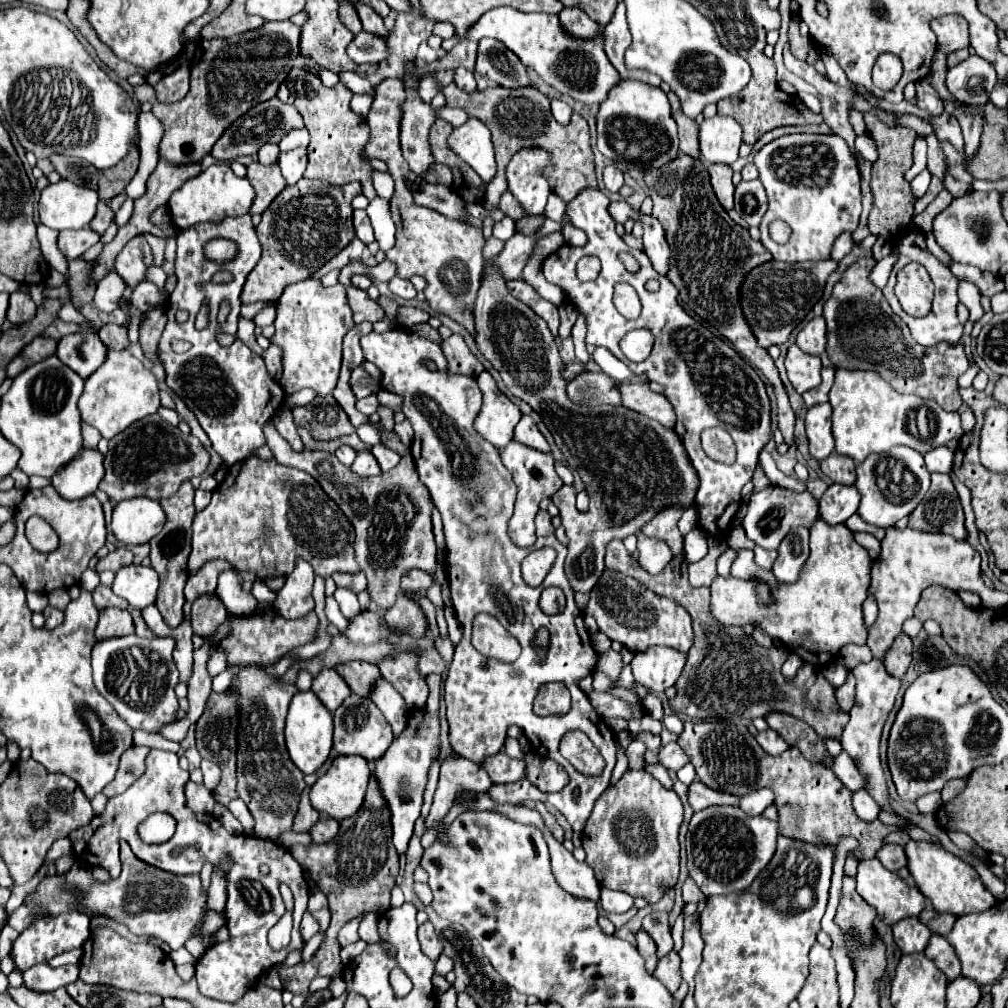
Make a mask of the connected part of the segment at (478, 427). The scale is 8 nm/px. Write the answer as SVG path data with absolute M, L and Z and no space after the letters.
M489 371L477 375L479 389L483 393L483 407L473 423L475 431L497 449L503 449L513 439L513 429L519 423L519 407L499 391Z

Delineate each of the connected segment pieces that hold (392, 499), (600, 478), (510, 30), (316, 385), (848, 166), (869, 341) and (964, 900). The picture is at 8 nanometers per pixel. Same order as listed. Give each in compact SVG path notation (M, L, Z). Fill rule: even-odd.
M267 421L263 425L267 433L267 447L273 451L277 463L307 471L323 487L323 491L339 505L345 517L355 529L355 559L361 571L367 575L367 593L371 601L387 611L395 605L399 595L401 577L411 569L435 569L435 537L431 527L433 501L427 487L421 483L415 471L415 461L407 453L399 465L377 477L359 477L347 469L333 453L325 451L293 451L293 447L279 435L275 425Z
M487 267L487 277L483 287L477 293L475 305L473 305L473 319L475 319L475 343L481 351L481 355L501 373L507 389L527 401L545 421L549 427L557 447L563 451L569 467L575 467L587 483L587 493L591 497L591 507L587 513L579 513L575 507L575 487L565 485L553 495L553 503L561 511L563 527L569 537L567 543L567 559L565 559L565 573L569 579L569 585L573 591L589 593L593 585L599 581L605 563L605 545L613 537L627 537L635 535L645 523L649 523L657 513L661 513L665 507L681 507L689 509L693 507L695 493L699 487L699 477L695 475L695 469L683 449L683 443L679 441L677 433L673 429L663 427L661 423L639 415L623 405L611 407L611 405L601 405L601 407L585 407L585 405L575 405L569 401L565 393L565 363L559 355L559 349L555 345L555 337L549 331L547 323L535 315L527 305L523 305L519 299L511 297L507 293L505 281Z
M495 7L483 13L479 21L465 31L463 41L479 41L485 35L499 39L507 49L511 49L521 59L521 63L527 69L533 69L545 83L555 87L559 93L569 95L575 101L581 101L585 105L593 105L593 103L599 105L607 99L615 83L621 81L619 73L609 63L603 51L605 45L603 29L605 25L599 25L595 37L579 39L575 35L569 35L561 27L559 15L523 13L513 7Z
M305 279L287 285L277 301L273 343L283 349L283 385L285 393L297 393L305 387L317 395L329 395L339 379L341 369L341 341L347 331L353 329L351 309L347 305L345 287L323 287L319 279Z
M797 133L797 135L783 135L771 143L767 143L755 155L755 165L759 169L759 179L769 197L769 209L761 221L761 243L765 249L771 251L775 261L799 263L799 261L821 261L831 257L831 247L835 239L849 231L853 233L859 223L862 212L861 176L858 160L849 145L839 135L813 135L813 133ZM781 219L791 227L791 239L785 245L775 243L769 237L769 223Z
M873 257L859 259L851 265L833 287L831 299L825 303L823 315L829 329L827 355L833 367L877 371L895 391L911 393L921 399L933 399L945 411L957 411L961 407L957 377L969 369L963 345L921 347L911 341L907 325L891 311L883 293L869 281L867 275L873 265ZM943 371L947 371L947 375L941 375Z
M909 841L905 845L905 855L909 873L913 875L919 891L931 901L937 913L951 913L955 917L961 917L969 913L987 911L995 905L995 897L985 889L979 873L969 863L949 853L941 845L929 841Z

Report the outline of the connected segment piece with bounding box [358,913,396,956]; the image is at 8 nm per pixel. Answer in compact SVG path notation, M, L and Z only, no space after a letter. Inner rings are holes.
M368 913L363 921L360 923L358 934L361 940L365 941L368 944L379 943L382 944L390 953L390 955L395 956L396 949L384 943L378 933L377 923L379 916L375 913Z

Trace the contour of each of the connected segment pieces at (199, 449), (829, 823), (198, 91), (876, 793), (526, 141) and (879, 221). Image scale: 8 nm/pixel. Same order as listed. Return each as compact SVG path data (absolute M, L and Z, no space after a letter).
M149 415L123 433L115 435L109 441L109 453L105 455L105 477L99 483L99 489L105 491L113 501L123 501L131 497L149 497L165 499L175 493L175 489L195 475L201 475L207 467L207 451L193 435L183 435L177 427L159 421L155 425L155 415Z
M685 721L685 729L677 743L693 763L697 777L711 789L745 795L749 789L769 787L775 793L775 805L779 809L779 833L797 837L803 841L827 841L835 847L843 835L853 835L859 841L859 849L853 851L857 859L875 857L875 851L883 845L883 837L899 827L883 825L877 821L861 821L851 809L851 791L821 763L807 761L799 749L789 747L783 755L767 755L747 731L747 727L713 723L713 721Z
M281 21L281 23L265 23L263 27L255 31L247 31L241 35L233 35L229 39L201 39L197 43L197 51L191 61L193 69L193 85L183 101L177 103L159 103L155 97L155 89L151 85L135 85L135 97L139 103L149 101L153 105L155 117L159 117L165 125L165 137L159 145L159 157L169 161L171 165L189 165L189 163L199 163L205 155L211 153L211 145L221 137L221 133L241 115L245 115L249 109L255 105L275 97L279 85L283 79L289 75L289 71L301 63L299 57L299 33L301 29L293 25L291 21Z
M871 659L869 663L861 663L853 669L853 675L857 679L857 697L855 697L855 705L849 711L849 723L845 725L843 737L841 737L841 745L843 749L849 753L849 757L853 759L855 767L859 769L859 773L865 779L865 789L867 793L875 799L875 803L881 807L881 811L887 811L891 815L895 815L895 809L891 807L891 797L887 793L887 785L885 785L885 775L881 769L881 761L879 761L879 739L881 739L881 731L883 725L887 721L887 715L895 703L897 691L901 681L891 677L885 671L883 661L879 659Z
M447 85L443 89L443 95L447 101L445 103L447 107L459 107L459 109L467 111L469 117L477 117L491 131L495 159L497 159L497 175L487 185L487 201L483 203L485 209L495 209L501 193L507 189L505 167L507 167L507 161L511 159L511 155L515 151L519 151L521 147L529 147L529 145L539 145L553 153L553 163L547 169L547 179L549 179L553 193L559 195L565 203L569 203L579 191L583 191L587 187L597 189L593 151L591 151L591 143L589 143L589 125L581 115L573 113L573 117L567 125L559 125L555 121L555 117L551 115L549 97L539 93L535 87L509 89L509 87L497 85L497 87L487 87L483 91L463 93L455 85Z
M865 113L865 123L867 123L867 135L875 141L877 153L879 153L871 171L873 207L869 213L869 231L879 237L893 237L895 233L899 233L899 229L905 229L913 217L915 195L911 191L909 181L905 181L905 171L913 165L911 153L913 153L913 143L915 143L917 133L903 125L887 127L871 113Z

